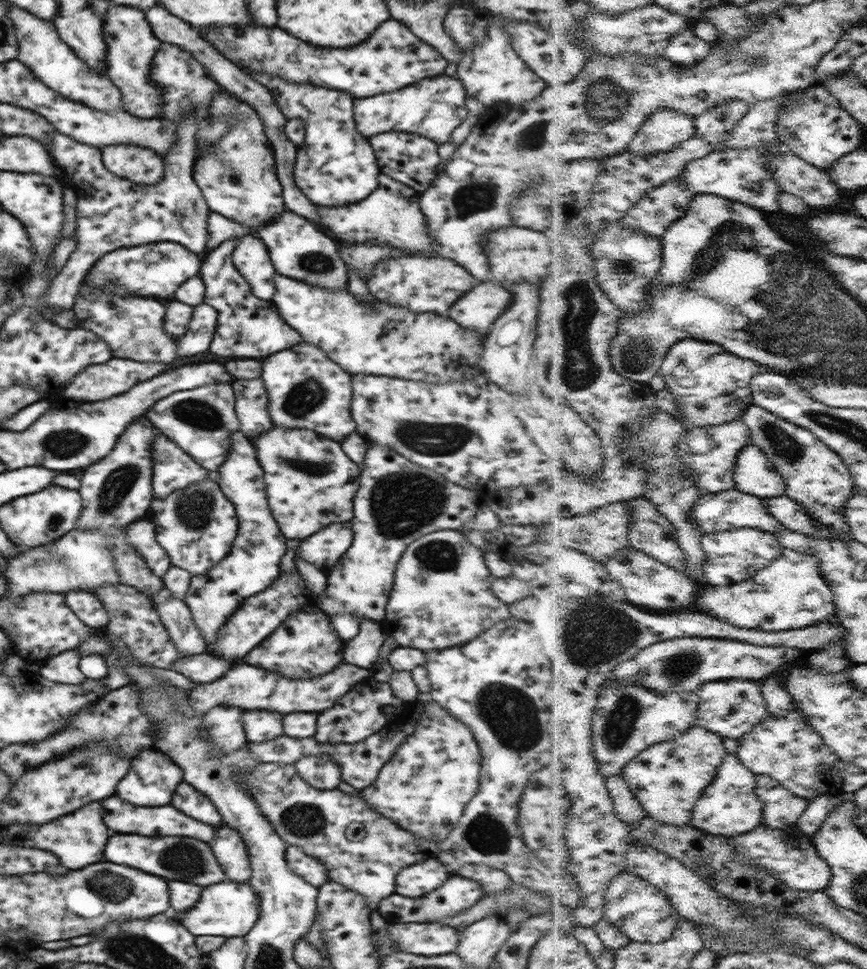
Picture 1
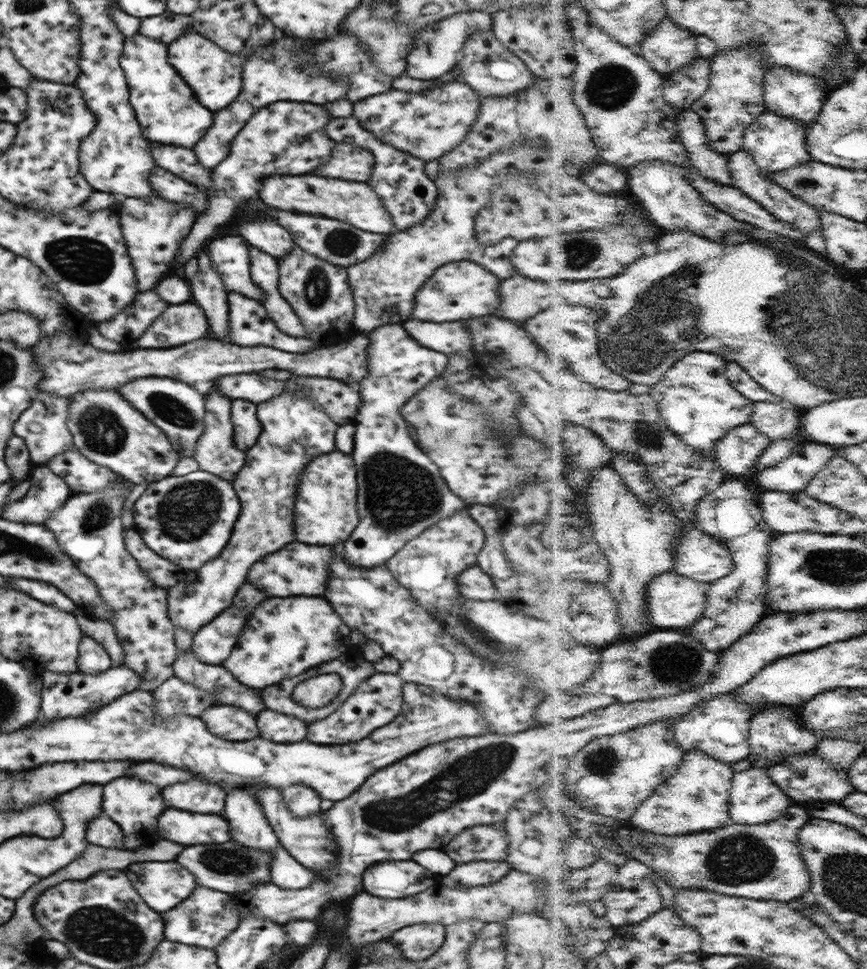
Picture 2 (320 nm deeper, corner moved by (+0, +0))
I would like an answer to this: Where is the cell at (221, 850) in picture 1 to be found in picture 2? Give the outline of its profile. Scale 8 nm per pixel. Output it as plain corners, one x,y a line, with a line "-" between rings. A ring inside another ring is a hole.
230,789
225,800
222,814
230,825
232,840
264,852
280,846
259,798
250,789

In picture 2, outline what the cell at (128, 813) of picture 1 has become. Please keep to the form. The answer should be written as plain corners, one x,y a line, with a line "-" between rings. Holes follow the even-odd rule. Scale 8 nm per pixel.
166,810
162,814
162,836
180,844
222,844
231,839
231,828
222,814
194,814
186,810

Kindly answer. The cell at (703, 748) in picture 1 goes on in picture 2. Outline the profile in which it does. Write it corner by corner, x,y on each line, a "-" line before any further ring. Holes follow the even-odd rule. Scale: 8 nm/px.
703,750
687,752
682,767
676,776
669,778
633,816
631,828
640,827
658,834
700,833
725,828
734,823
731,815
732,789
737,772
732,765

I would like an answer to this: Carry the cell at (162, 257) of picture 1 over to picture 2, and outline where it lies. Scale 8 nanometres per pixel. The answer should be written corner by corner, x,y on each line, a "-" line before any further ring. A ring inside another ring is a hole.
278,101
257,110
232,141
228,157
212,170
210,178
214,186
206,190
210,194
206,211
197,216
189,235
182,241
176,264
182,266
195,256
208,238
215,238
212,234
216,228
224,226
236,214
242,200
256,198
258,186
266,176
306,174
328,162
334,151
334,142
328,138
326,124
332,117
327,108
309,102

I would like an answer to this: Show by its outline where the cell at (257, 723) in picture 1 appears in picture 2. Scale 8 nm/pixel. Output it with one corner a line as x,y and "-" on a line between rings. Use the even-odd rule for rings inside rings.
232,705
206,707
199,717
212,734
224,740
242,742
258,736
256,716

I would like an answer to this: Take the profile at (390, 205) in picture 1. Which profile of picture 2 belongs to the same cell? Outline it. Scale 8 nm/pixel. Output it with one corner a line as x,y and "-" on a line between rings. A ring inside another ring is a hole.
270,176
260,184
260,198
280,210
316,214
316,217
349,222
360,230
391,234
393,222
374,189
364,182
324,178
324,176

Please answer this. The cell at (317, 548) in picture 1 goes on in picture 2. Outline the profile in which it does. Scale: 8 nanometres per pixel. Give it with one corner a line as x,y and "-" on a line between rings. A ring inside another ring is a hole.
298,541
291,542
266,556
262,562
256,562
246,575
246,582
254,584
258,590
264,590
270,596
286,598
292,595
321,596
325,591
326,581
330,574
332,545
307,545

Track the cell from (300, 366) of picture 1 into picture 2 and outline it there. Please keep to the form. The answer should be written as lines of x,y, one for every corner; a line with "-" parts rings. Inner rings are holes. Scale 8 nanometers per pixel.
292,373
291,377
286,380
289,388
283,394
257,404
256,414
260,421
261,433
258,435
257,441
245,451
244,466
235,474
231,482
238,495
241,511
235,522
230,544
226,546
226,550
222,550
220,556
204,563
199,569
189,573
188,578
167,589
168,617
176,629
180,627
192,635
198,633
202,626
206,626
223,610
231,606
234,594
244,584
244,578
254,562
262,560
266,554
272,554
295,541
293,514
301,474
305,472
305,468
309,466
311,459
315,456
336,451
335,434
339,427
332,421
330,414
311,401
307,392
295,388
300,377
302,376

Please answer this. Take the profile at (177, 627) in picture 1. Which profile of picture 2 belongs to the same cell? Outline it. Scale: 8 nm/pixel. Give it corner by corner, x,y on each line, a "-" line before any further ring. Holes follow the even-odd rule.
192,650
176,654
173,671
176,678
216,695
218,705
238,706
252,714
264,710
260,698
248,686
237,682
227,668
200,663

